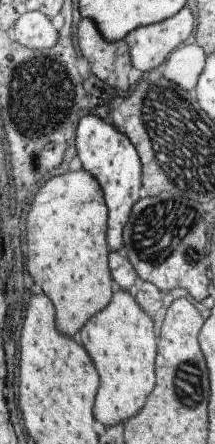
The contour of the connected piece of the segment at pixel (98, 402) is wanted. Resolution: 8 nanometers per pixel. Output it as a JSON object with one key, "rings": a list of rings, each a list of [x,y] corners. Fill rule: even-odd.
{"rings":[[[118,290],[118,292],[112,294],[106,308],[102,308],[98,314],[90,316],[84,322],[78,336],[80,336],[80,342],[86,348],[88,356],[92,358],[94,368],[96,368],[98,378],[100,378],[100,386],[98,386],[94,408],[92,408],[94,418],[109,427],[114,422],[120,422],[122,418],[128,418],[128,416],[132,418],[132,414],[138,414],[138,408],[142,406],[142,402],[146,400],[146,396],[150,394],[150,390],[154,386],[152,368],[154,368],[154,354],[156,352],[154,342],[156,338],[152,332],[152,319],[140,310],[140,306],[136,304],[134,297],[128,294],[128,290],[126,292]]]}

